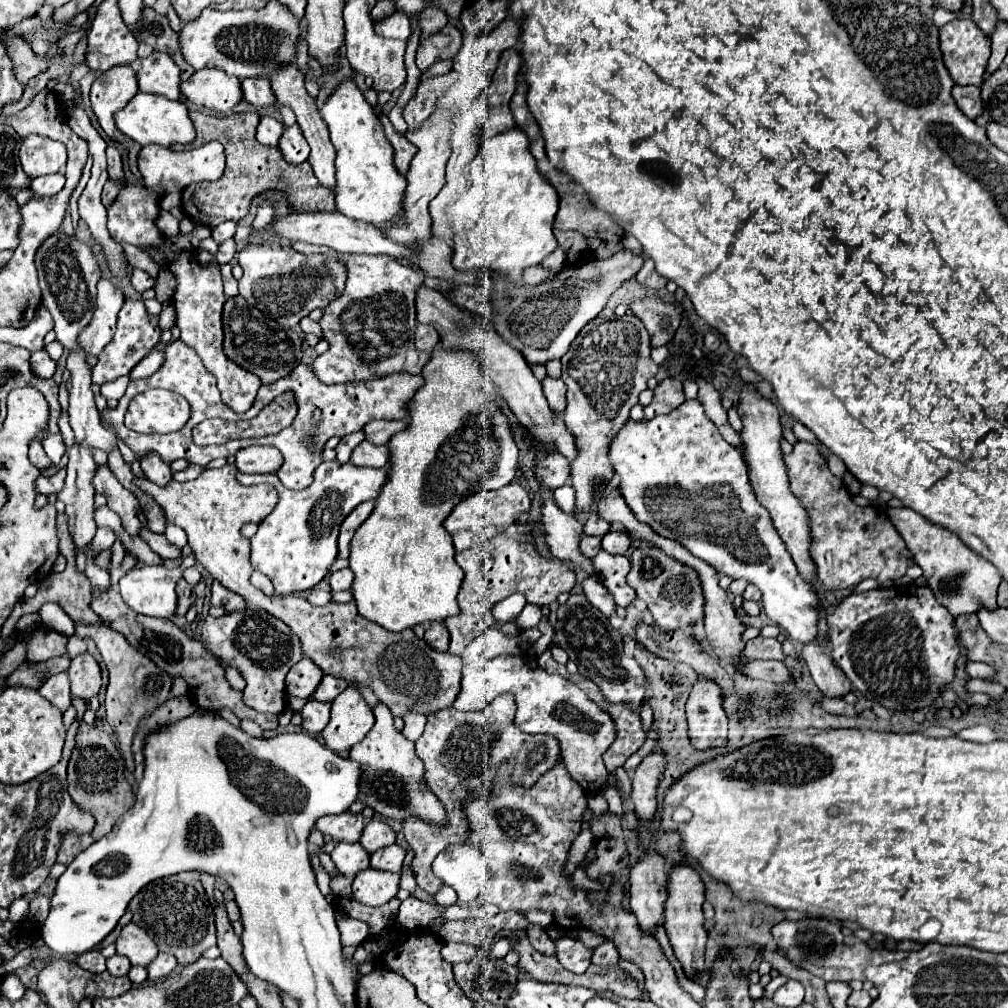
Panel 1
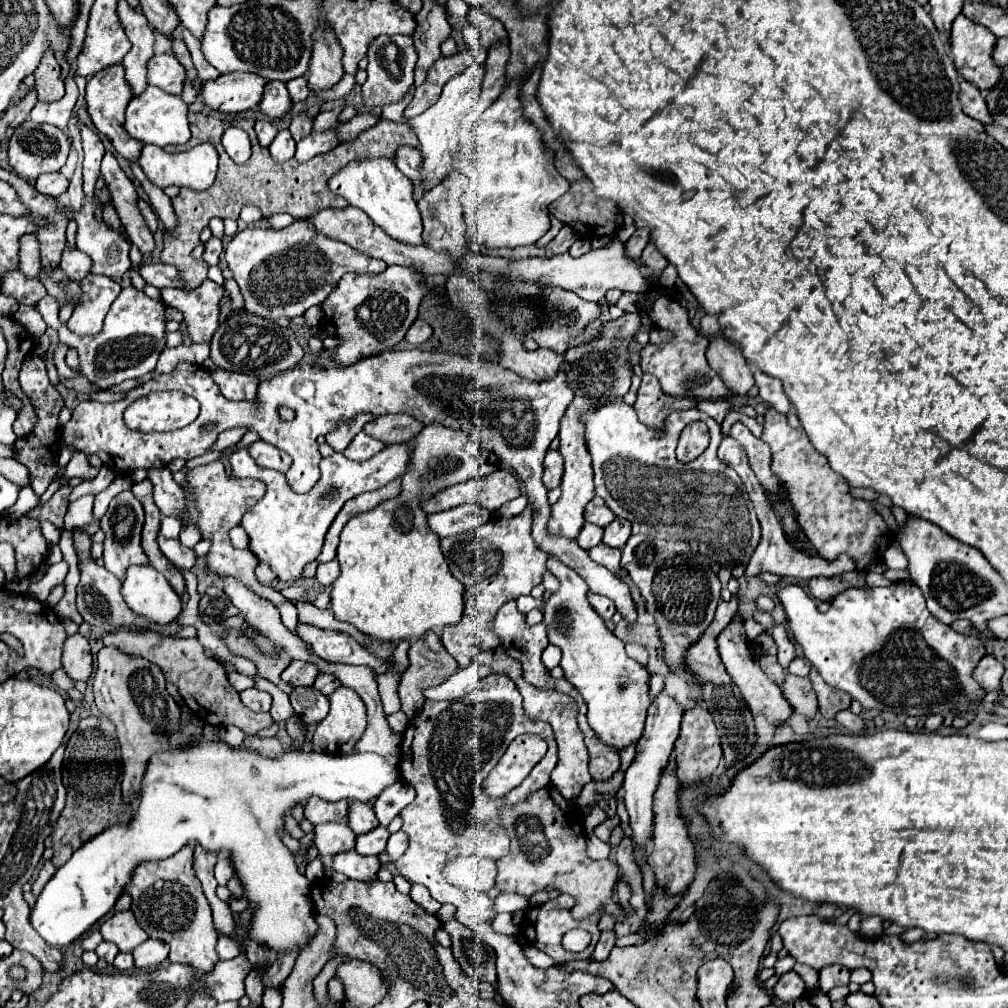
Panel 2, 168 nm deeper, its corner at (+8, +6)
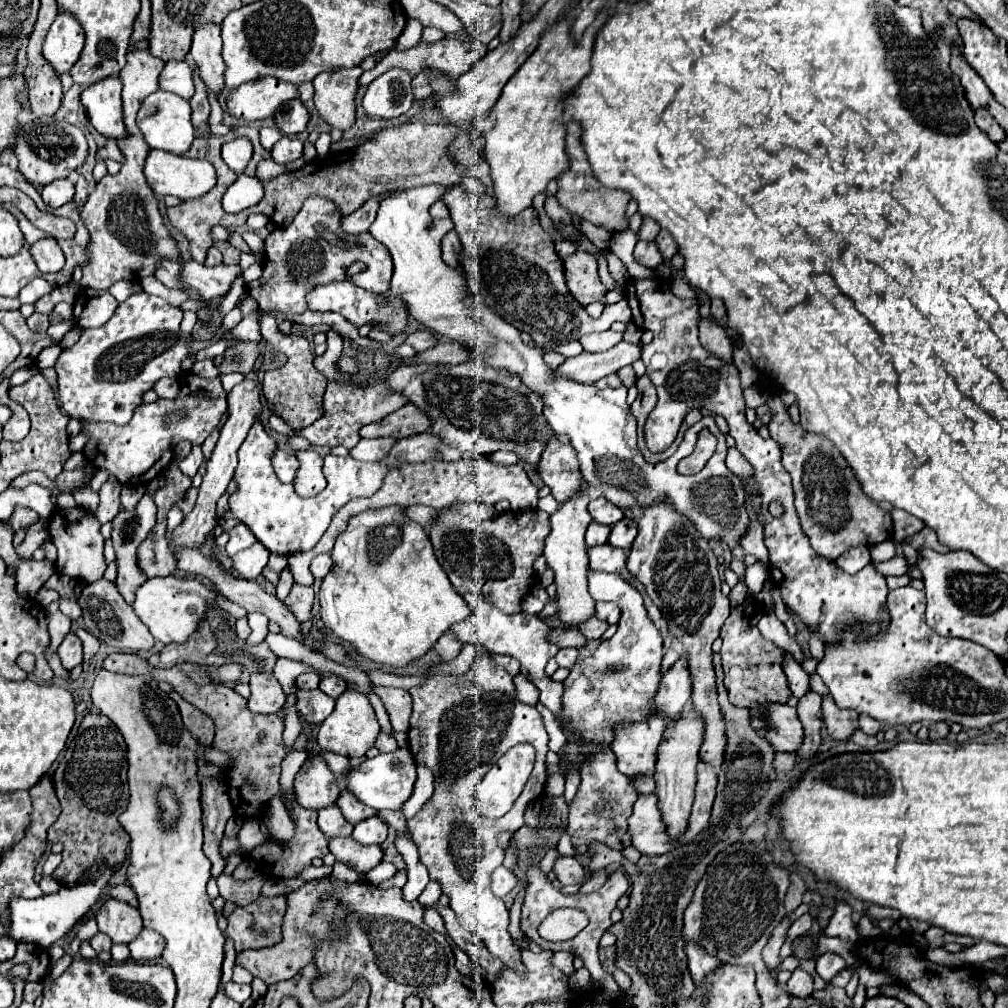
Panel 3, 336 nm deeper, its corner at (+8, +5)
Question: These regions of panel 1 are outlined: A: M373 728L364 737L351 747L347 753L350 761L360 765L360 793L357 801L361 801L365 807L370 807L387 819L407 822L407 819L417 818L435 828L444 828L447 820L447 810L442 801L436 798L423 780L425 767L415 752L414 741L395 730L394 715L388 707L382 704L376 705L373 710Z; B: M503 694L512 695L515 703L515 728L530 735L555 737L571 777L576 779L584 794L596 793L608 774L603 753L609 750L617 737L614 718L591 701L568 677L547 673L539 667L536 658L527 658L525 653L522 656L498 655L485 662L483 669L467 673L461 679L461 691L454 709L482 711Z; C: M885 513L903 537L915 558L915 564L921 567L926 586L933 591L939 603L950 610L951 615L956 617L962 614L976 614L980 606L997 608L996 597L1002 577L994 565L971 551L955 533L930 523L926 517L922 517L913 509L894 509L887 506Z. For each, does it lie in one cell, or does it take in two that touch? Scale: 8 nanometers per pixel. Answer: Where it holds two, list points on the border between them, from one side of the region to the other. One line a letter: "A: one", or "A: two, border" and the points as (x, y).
A: one
B: one
C: one

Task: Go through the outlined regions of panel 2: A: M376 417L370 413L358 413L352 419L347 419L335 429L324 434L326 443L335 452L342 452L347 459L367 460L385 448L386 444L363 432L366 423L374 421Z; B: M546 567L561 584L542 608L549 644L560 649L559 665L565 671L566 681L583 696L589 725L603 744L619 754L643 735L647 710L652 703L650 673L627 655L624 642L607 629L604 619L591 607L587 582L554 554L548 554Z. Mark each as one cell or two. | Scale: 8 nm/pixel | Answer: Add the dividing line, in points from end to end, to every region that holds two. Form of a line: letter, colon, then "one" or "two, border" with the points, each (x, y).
A: two, border (362, 430), (350, 441), (342, 452)
B: one

